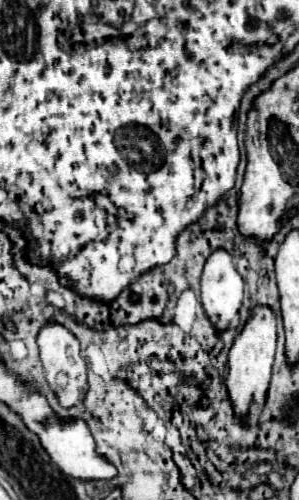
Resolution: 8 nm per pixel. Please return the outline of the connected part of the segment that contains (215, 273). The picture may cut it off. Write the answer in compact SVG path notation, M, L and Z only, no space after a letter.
M217 248L205 262L201 276L203 308L217 330L229 328L243 300L243 278L239 276L233 256L225 248Z

